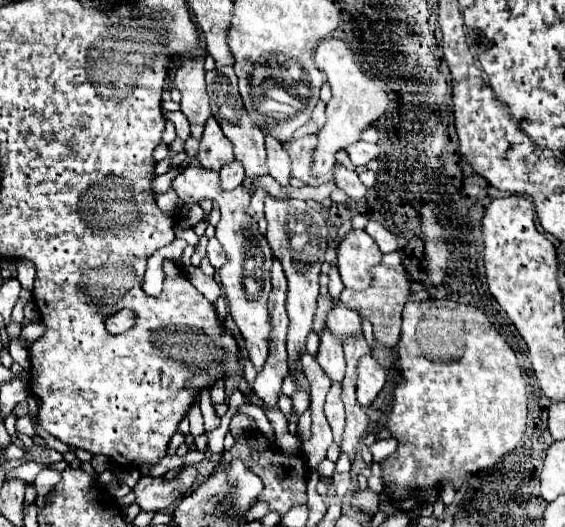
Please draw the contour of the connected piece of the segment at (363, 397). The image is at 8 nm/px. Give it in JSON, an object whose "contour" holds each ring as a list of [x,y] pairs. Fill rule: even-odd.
{"contour":[[[365,355],[357,365],[357,401],[361,407],[369,407],[385,385],[385,369],[375,361],[375,357]]]}

